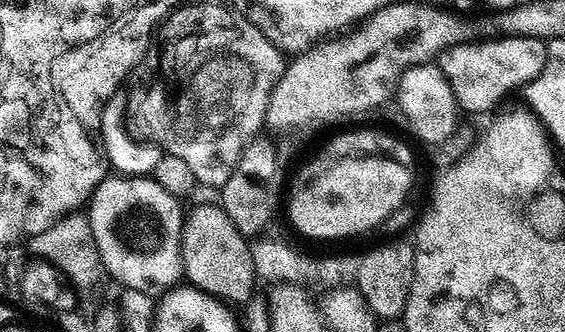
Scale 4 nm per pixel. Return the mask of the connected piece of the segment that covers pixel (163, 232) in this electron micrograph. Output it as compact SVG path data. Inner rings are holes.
M111 174L108 180L107 177L100 179L89 201L89 219L106 275L120 280L124 289L166 290L178 285L184 279L181 238L185 219L185 208L179 204L182 204L180 197L165 190L165 186L161 186L151 176Z

